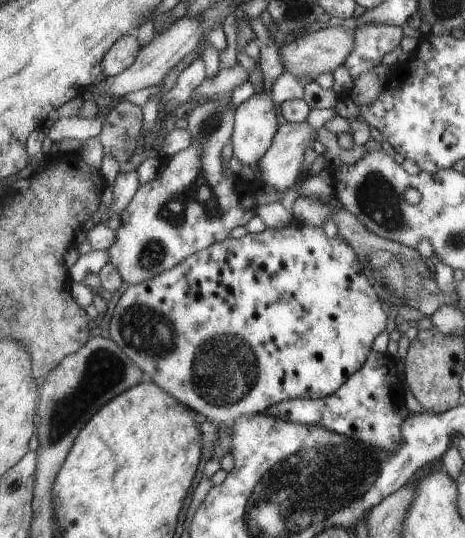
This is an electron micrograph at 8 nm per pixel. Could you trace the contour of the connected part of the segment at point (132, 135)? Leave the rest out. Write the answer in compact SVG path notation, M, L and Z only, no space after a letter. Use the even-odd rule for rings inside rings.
M120 100L104 117L98 139L106 157L121 164L135 153L142 123L141 106Z

